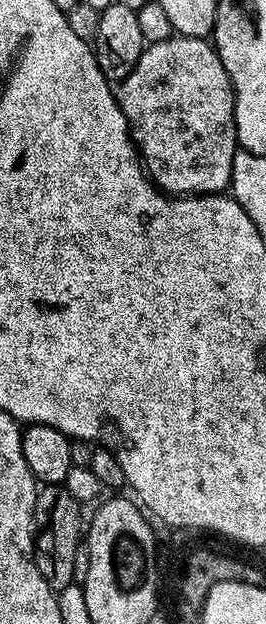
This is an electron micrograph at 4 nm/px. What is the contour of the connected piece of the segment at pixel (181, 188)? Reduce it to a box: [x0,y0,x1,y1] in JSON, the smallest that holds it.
[117,34,237,197]

